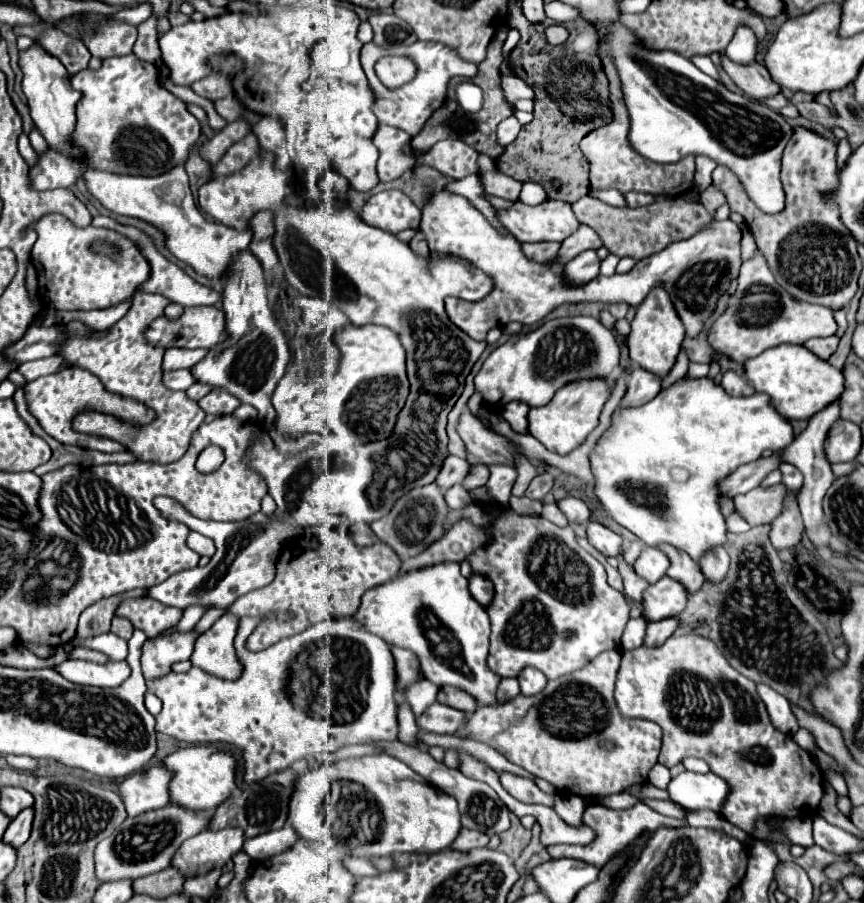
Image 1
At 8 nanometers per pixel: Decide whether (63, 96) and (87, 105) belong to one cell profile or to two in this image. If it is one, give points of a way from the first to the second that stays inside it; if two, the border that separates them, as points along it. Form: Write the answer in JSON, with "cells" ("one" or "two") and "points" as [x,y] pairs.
{"cells":"two","points":[[71,75],[73,89],[81,94],[81,98],[76,104],[76,121],[71,136],[71,143],[81,151],[81,158]]}

